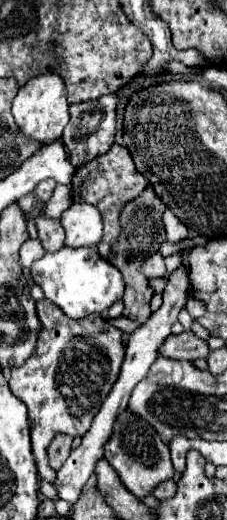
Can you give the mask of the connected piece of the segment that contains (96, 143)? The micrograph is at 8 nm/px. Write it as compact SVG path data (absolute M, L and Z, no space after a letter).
M108 93L96 101L84 101L70 105L70 123L64 129L62 141L68 149L70 163L74 167L86 165L88 161L96 159L98 155L104 155L114 145L116 135L116 107L118 107L118 93Z

